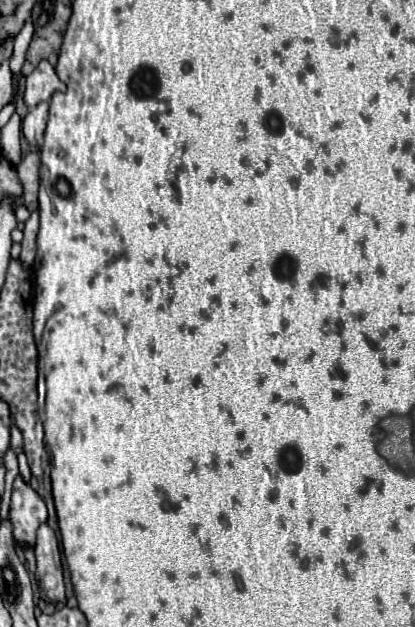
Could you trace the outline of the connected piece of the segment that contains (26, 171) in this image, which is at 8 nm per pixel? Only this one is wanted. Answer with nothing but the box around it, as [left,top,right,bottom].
[17,153,39,211]

